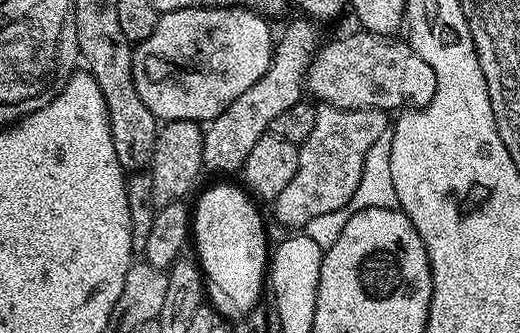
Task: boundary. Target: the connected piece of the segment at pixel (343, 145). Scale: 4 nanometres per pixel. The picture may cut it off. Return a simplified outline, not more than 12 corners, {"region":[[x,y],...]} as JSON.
{"region":[[317,107],[298,170],[274,202],[300,230],[347,208],[370,146],[379,108]]}

